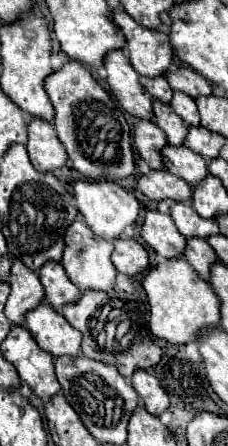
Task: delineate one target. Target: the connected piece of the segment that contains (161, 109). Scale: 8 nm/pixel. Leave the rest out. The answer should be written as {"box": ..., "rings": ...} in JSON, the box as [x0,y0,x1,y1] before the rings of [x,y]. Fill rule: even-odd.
{"box":[154,101,188,145],"rings":[[[154,101],[154,119],[156,125],[166,133],[168,137],[168,145],[184,145],[184,139],[188,135],[188,125],[184,125],[184,121],[174,113],[174,109],[166,103]]]}

